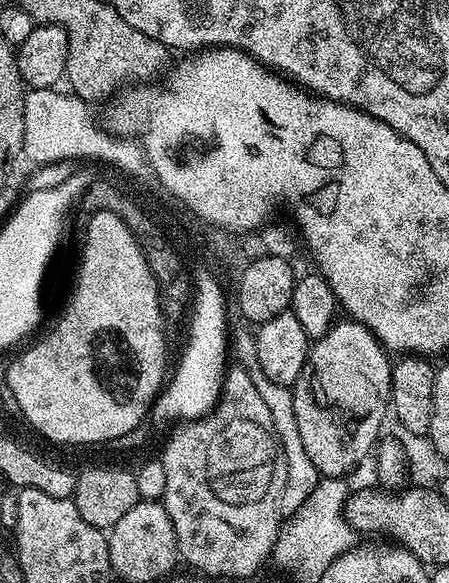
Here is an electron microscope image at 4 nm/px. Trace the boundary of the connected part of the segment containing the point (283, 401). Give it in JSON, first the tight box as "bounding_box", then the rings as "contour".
{"bounding_box":[229,320,322,518],"contour":[[[243,320],[233,321],[229,325],[230,335],[230,354],[235,360],[238,360],[243,370],[245,379],[254,385],[258,396],[266,403],[266,408],[270,411],[271,420],[274,422],[275,434],[279,438],[280,447],[283,449],[283,456],[286,460],[286,481],[283,485],[282,496],[279,497],[278,512],[282,518],[293,515],[304,500],[310,496],[316,488],[316,484],[322,477],[313,461],[306,453],[306,448],[302,445],[302,438],[299,435],[298,424],[294,417],[294,402],[291,389],[287,386],[280,386],[278,383],[270,380],[261,368],[261,360],[258,359],[257,331],[259,325],[254,322]]]}

